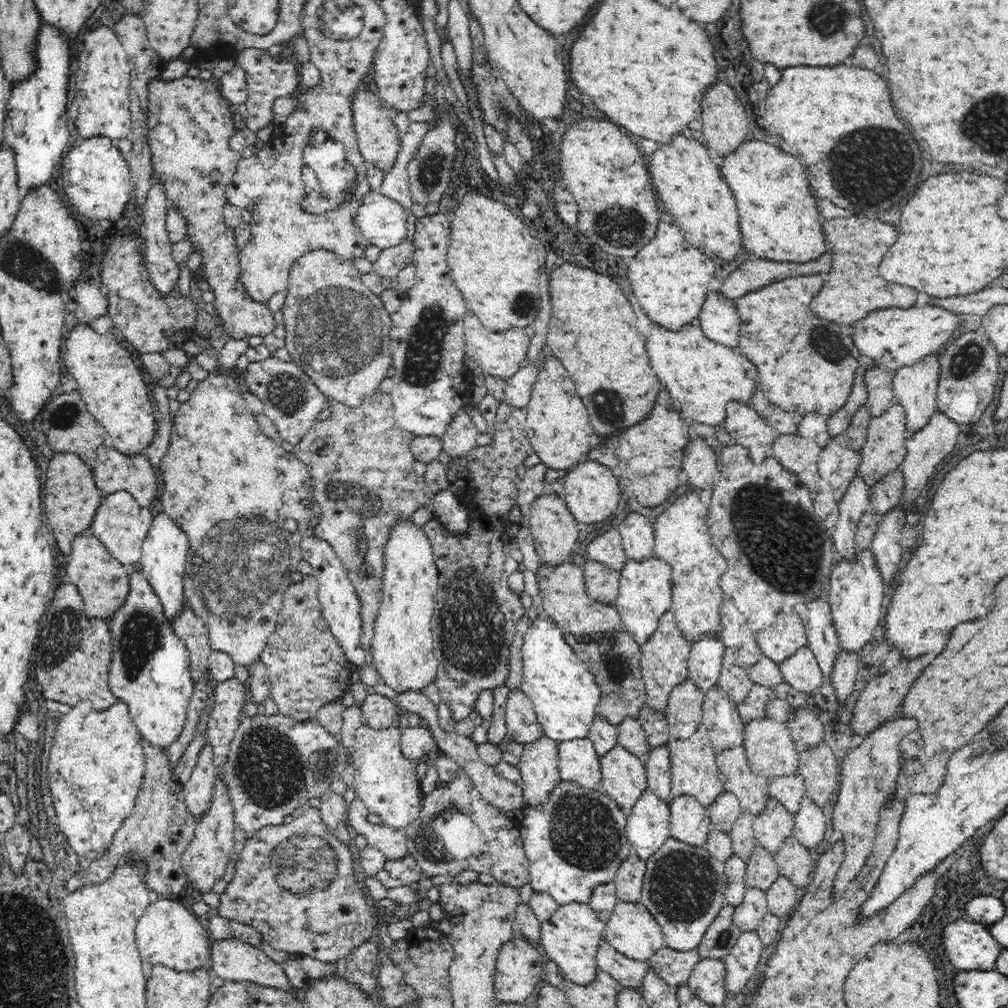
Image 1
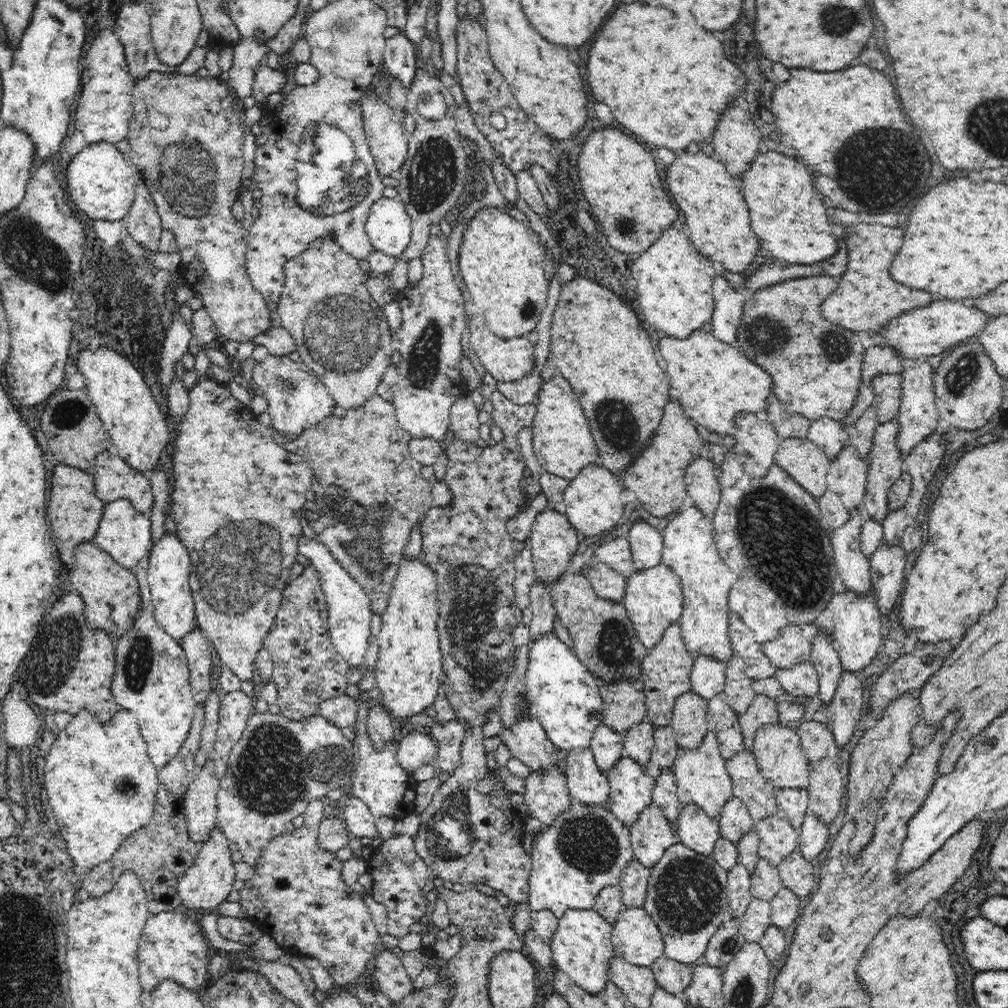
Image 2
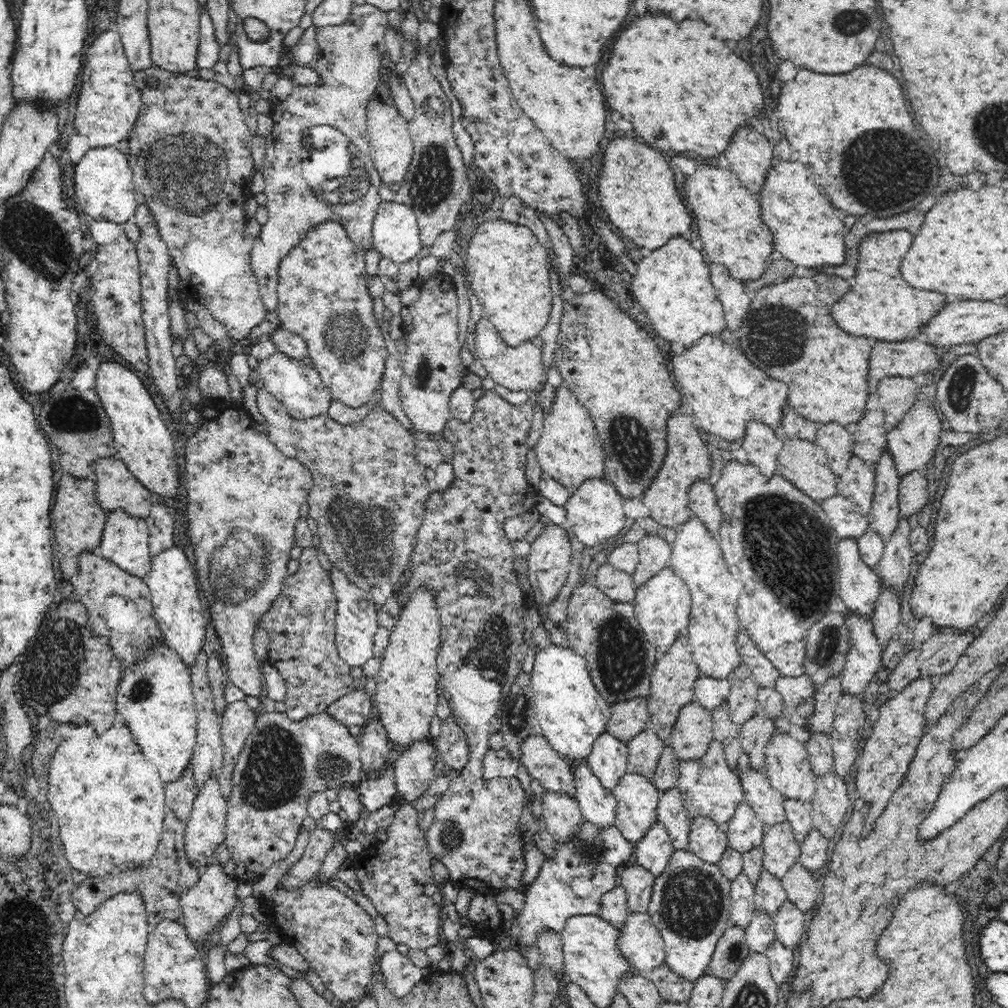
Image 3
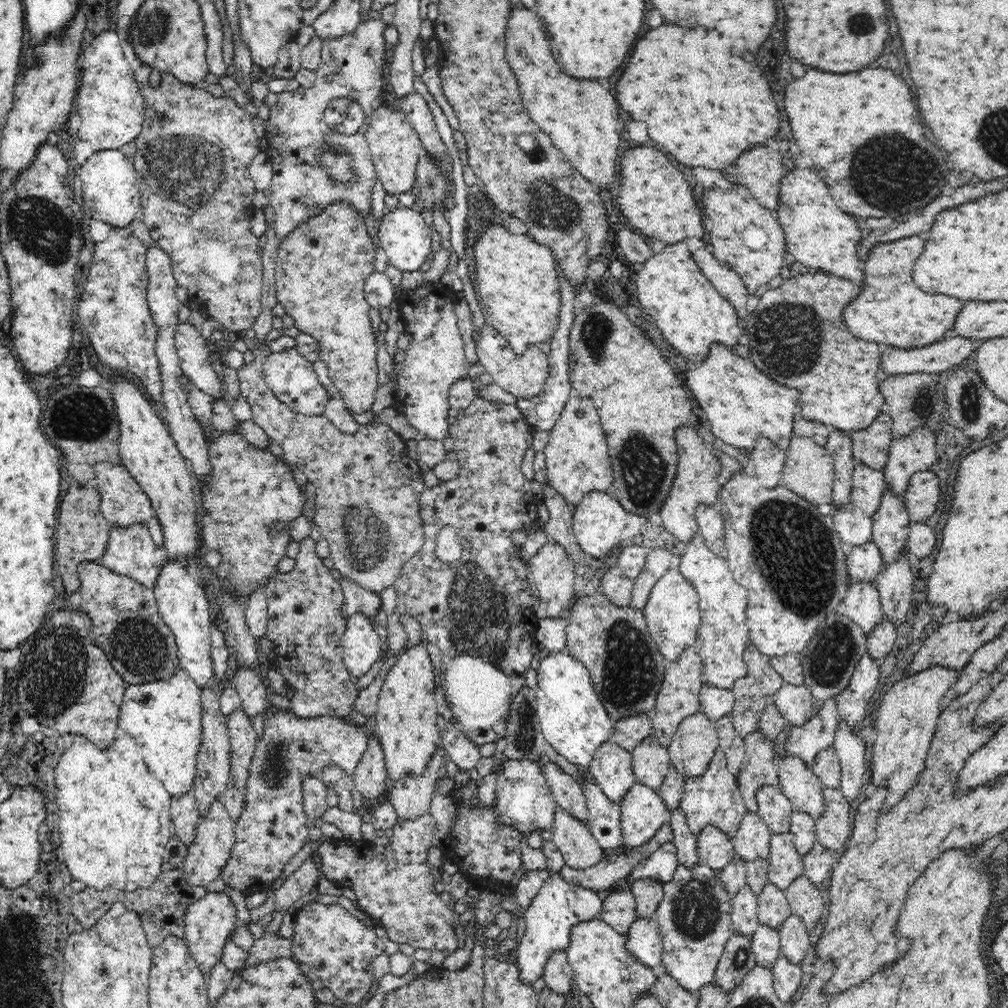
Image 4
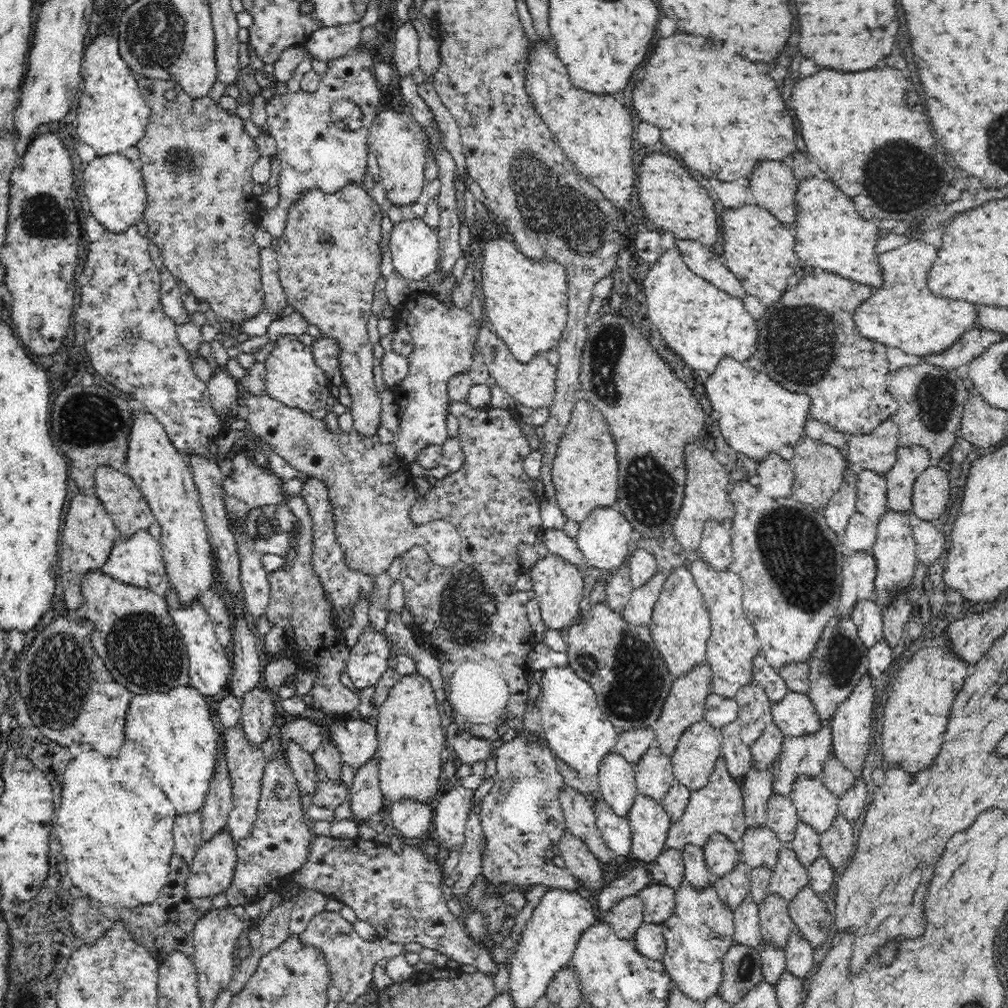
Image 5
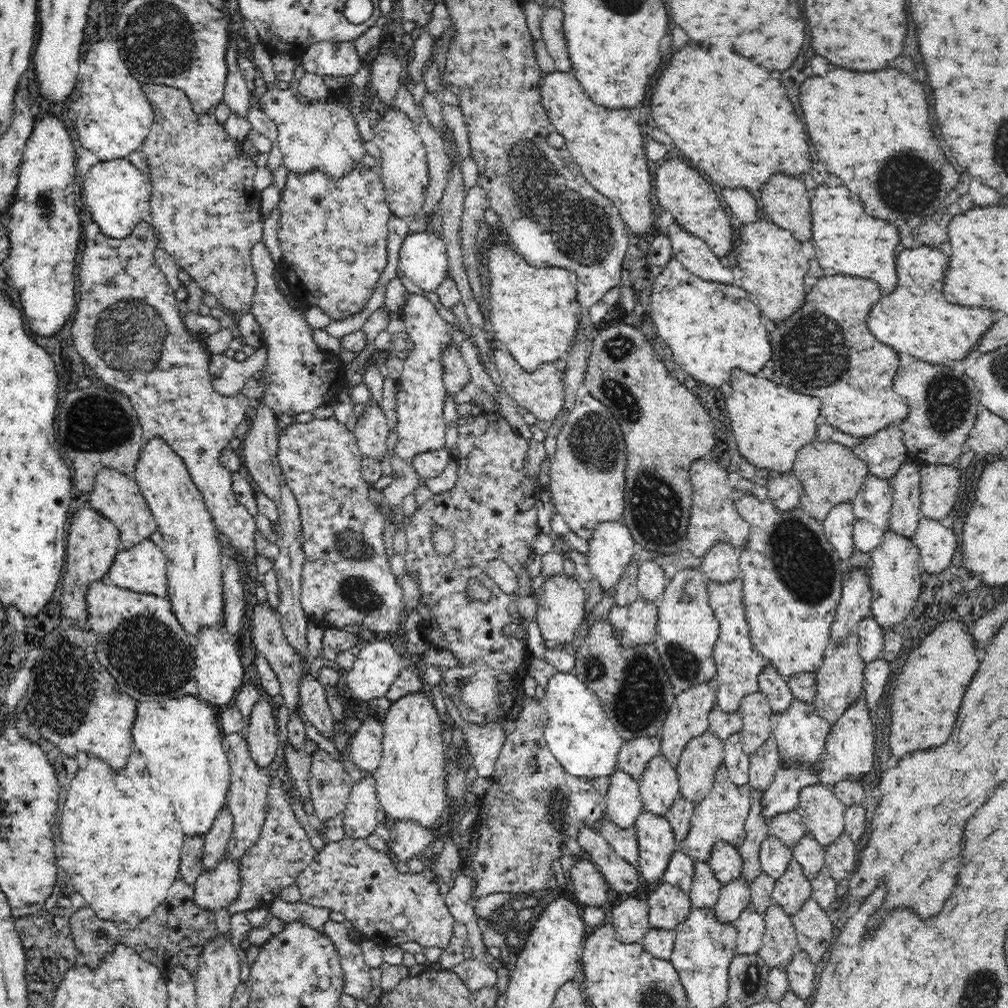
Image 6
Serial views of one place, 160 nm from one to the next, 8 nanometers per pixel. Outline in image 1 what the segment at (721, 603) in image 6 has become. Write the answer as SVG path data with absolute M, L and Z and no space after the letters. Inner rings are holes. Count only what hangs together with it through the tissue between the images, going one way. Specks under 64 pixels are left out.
M684 492L666 510L656 516L653 524L654 556L664 559L671 566L670 595L671 611L678 628L692 642L700 638L702 632L718 637L720 621L718 610L722 600L722 590L718 588L720 572L726 568L726 560L711 541L708 526L708 506L702 503L699 492Z

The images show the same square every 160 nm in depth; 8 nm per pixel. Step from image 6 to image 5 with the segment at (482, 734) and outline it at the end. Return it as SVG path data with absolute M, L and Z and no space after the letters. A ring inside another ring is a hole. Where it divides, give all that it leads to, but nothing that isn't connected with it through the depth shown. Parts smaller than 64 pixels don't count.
M452 722L445 731L447 743L456 753L459 764L476 764L476 762L493 762L490 740L472 736L456 722Z

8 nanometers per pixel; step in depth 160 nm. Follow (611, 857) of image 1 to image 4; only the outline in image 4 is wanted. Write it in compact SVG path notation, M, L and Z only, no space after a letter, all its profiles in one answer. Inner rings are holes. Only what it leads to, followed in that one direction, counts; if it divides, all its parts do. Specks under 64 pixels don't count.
M559 872L550 873L539 893L520 914L521 932L511 956L521 968L522 980L532 984L538 978L543 978L550 956L565 951L570 943L571 927L578 922L596 919L602 908L602 900L594 890L566 883Z

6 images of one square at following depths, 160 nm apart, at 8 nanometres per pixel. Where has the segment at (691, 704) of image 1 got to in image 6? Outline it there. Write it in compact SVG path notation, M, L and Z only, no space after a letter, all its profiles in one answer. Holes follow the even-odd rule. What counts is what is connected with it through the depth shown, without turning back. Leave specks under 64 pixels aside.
M706 730L688 740L676 764L681 796L695 805L712 790L718 766L725 756L725 741Z

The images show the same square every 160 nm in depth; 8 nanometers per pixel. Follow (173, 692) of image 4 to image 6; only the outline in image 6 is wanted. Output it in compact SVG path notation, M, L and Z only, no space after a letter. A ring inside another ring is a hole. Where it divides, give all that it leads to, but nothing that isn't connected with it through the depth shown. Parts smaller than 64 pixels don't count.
M190 694L162 702L148 700L148 702L139 702L136 706L131 730L133 744L148 758L147 769L150 776L157 779L161 790L171 798L172 806L176 810L176 818L187 836L203 837L214 824L218 810L222 810L222 806L227 804L230 767L222 743L224 734L218 722L216 708Z

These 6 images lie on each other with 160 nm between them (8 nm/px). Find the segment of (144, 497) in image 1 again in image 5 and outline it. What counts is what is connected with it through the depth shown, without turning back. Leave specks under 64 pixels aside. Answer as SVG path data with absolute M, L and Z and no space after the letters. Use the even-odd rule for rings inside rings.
M100 466L95 471L95 488L95 495L102 501L106 512L111 516L119 536L130 538L140 530L149 531L150 526L155 522L155 516L145 496L125 470L118 471L110 466Z

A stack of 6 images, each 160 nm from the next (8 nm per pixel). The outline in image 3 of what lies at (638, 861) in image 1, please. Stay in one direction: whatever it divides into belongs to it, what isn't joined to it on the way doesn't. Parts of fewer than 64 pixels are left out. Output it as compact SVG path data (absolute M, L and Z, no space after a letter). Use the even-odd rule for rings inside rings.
M638 864L620 869L618 886L626 889L627 907L630 912L647 912L654 880L655 876L648 869Z

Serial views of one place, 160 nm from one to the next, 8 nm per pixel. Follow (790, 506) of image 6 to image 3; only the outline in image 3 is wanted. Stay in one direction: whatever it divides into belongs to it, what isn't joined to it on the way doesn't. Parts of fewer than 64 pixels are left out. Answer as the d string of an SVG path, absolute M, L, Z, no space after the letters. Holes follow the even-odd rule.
M750 420L746 424L742 447L748 453L748 461L767 479L777 473L777 459L783 447L783 436L763 422Z

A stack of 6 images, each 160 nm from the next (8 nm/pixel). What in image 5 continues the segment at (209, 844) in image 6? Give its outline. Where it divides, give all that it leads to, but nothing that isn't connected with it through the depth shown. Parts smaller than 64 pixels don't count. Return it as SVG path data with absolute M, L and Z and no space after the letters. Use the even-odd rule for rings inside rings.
M210 711L210 720L214 723L216 733L219 734L218 764L214 768L214 774L208 782L208 791L206 800L204 800L201 813L202 819L202 838L203 842L207 839L214 838L227 826L228 816L233 806L233 792L227 762L225 761L224 737L222 737L223 726L221 719L216 713Z

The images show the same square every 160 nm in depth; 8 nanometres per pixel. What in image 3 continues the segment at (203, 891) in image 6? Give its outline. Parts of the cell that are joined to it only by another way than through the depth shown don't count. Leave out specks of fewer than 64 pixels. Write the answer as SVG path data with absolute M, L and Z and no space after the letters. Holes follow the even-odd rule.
M216 775L208 778L197 790L196 798L192 802L192 812L185 822L185 855L192 866L201 870L211 864L214 851L226 838L226 806L227 800L221 793Z

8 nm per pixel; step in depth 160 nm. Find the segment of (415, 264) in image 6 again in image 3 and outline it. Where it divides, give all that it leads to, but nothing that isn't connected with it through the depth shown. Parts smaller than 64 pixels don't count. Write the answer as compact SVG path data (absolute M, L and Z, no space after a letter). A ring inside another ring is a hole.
M381 202L372 224L373 248L399 266L420 252L420 231L414 211L401 202Z

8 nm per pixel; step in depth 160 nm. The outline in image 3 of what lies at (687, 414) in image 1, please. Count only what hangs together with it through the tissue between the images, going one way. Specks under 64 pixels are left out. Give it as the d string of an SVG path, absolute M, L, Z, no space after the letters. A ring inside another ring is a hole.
M704 334L694 346L686 347L684 354L672 356L670 368L680 394L686 398L706 432L728 441L742 440L746 424L755 420L780 433L788 385L766 376L741 350L730 348L720 337Z

